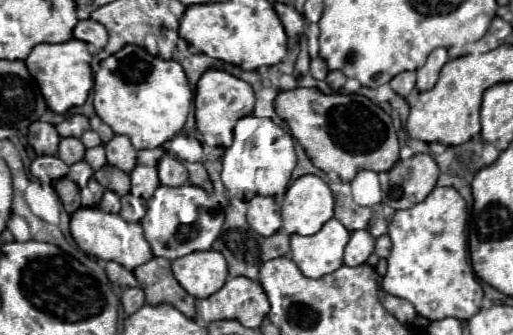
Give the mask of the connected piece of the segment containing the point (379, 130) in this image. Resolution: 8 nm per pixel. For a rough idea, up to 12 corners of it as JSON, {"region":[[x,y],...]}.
{"region":[[280,92],[274,106],[322,172],[350,182],[400,160],[366,96]]}

